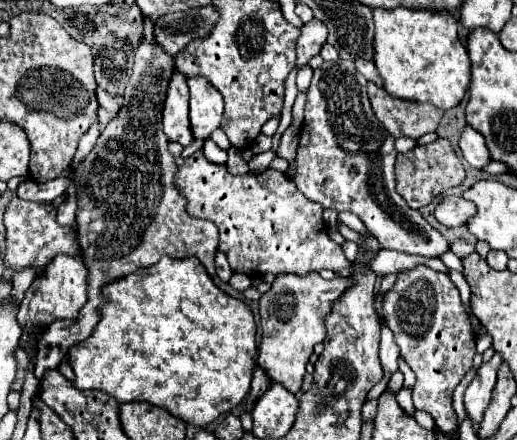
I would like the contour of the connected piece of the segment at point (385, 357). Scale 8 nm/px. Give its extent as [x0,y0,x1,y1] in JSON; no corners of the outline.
[371,325,399,393]

